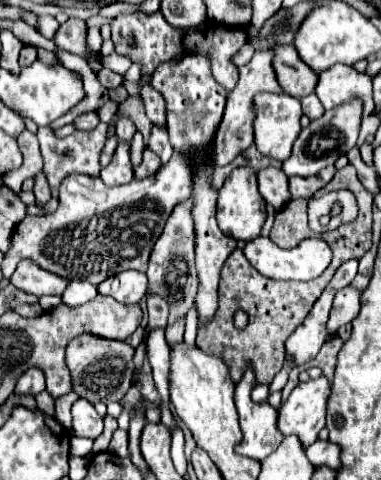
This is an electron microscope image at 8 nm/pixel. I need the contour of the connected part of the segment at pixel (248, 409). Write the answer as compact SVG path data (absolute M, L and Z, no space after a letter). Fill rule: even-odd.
M246 366L246 372L242 380L236 384L236 394L234 394L234 402L240 414L240 428L244 434L238 452L262 462L280 446L284 436L276 428L278 410L272 408L268 402L252 400L250 394L254 386L256 386L256 376L252 372L252 366Z

